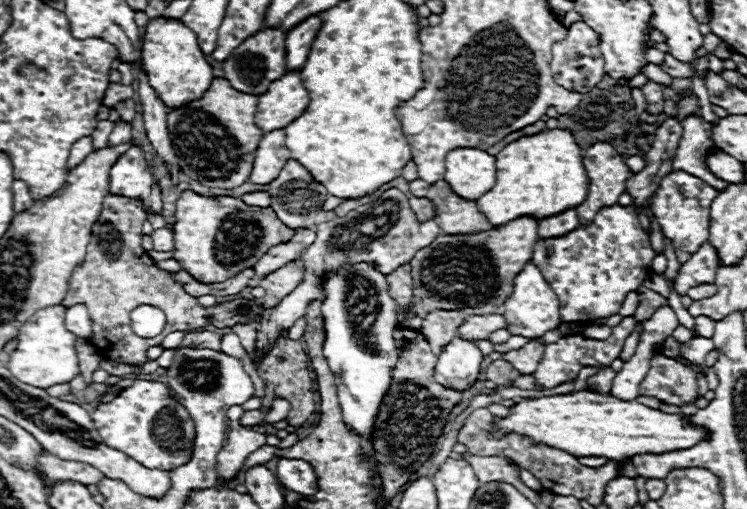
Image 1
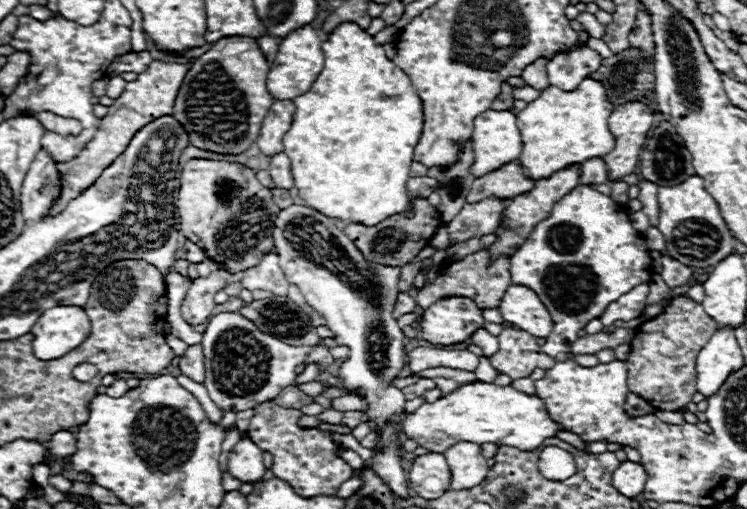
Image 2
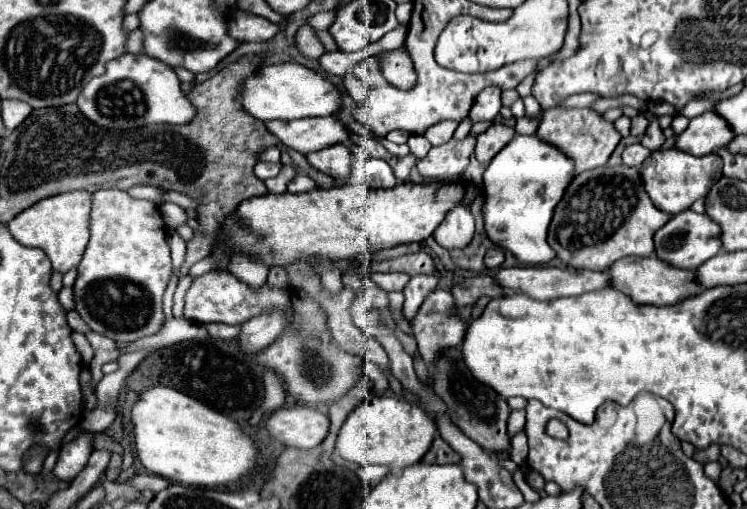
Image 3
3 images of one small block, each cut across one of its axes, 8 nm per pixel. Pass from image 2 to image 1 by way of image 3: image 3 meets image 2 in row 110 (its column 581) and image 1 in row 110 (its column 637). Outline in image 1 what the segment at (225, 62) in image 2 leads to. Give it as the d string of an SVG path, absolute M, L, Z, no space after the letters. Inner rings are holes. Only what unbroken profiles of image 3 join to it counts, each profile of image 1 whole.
M214 78L202 98L168 110L168 134L180 168L202 186L236 188L244 184L252 172L258 142L264 136L254 122L256 104L258 96L234 90L226 78Z

